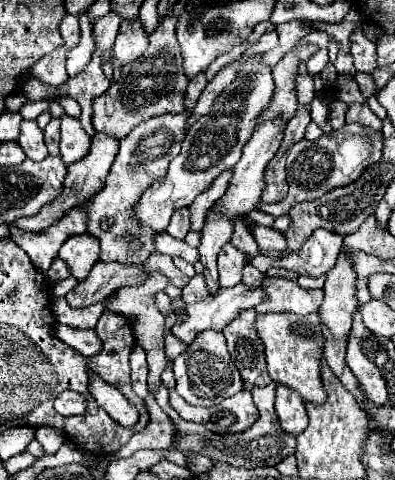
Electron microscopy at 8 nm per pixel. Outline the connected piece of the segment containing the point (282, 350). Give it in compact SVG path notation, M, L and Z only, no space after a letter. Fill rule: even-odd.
M266 313L256 317L256 333L264 343L268 373L274 383L288 385L304 401L324 403L326 393L322 389L320 379L320 353L324 345L324 337L318 333L320 315L294 315L294 313Z

